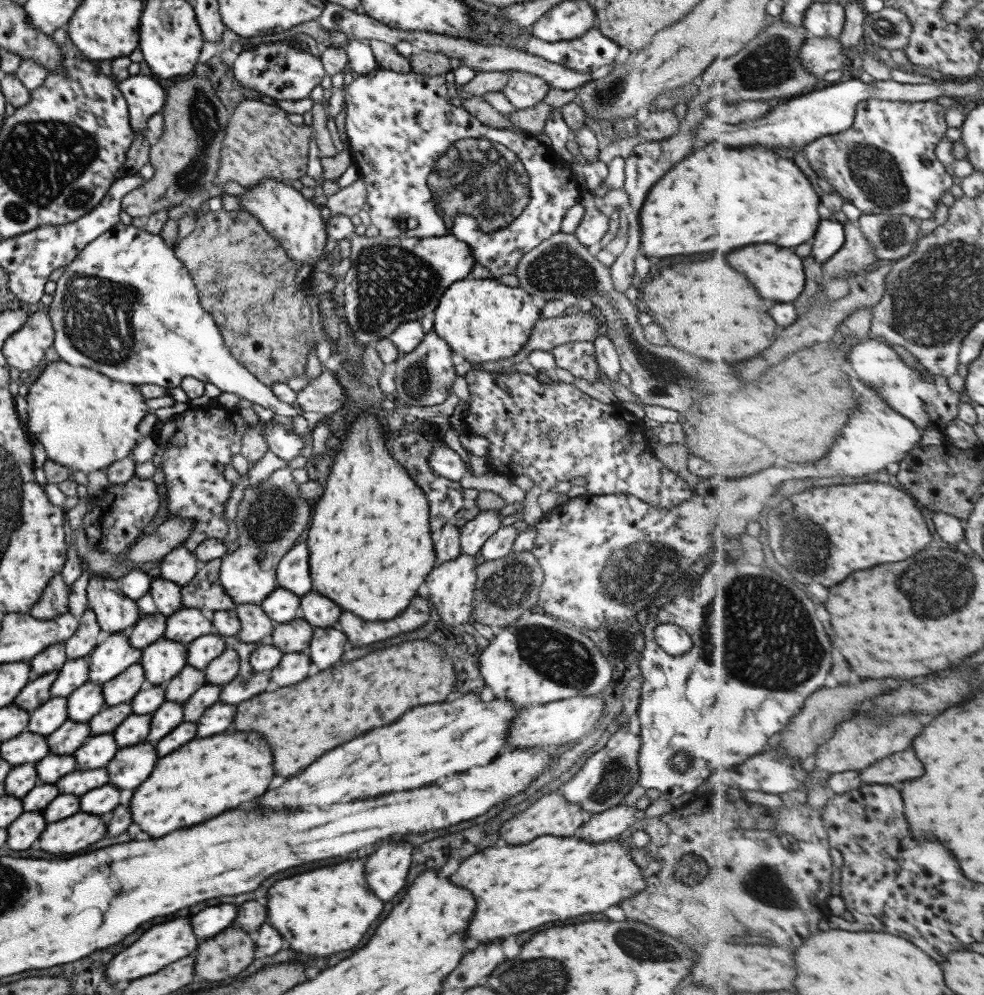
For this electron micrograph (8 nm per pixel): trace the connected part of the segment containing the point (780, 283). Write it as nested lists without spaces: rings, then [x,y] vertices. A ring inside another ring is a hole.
[[[747,246],[743,250],[737,250],[729,254],[731,266],[739,270],[741,274],[747,274],[759,286],[759,292],[763,298],[775,300],[775,302],[795,302],[801,292],[805,290],[805,270],[803,270],[803,258],[795,252],[779,246]]]

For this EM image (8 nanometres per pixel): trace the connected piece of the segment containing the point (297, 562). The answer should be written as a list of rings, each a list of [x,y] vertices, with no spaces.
[[[295,542],[279,559],[275,578],[278,588],[285,588],[298,597],[312,590],[307,566],[307,548],[303,542]]]

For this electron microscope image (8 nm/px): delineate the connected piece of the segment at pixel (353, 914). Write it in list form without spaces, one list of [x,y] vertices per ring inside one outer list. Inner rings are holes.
[[[359,860],[311,870],[275,882],[267,892],[267,924],[289,942],[293,952],[327,958],[353,948],[379,916],[381,902],[369,892]]]

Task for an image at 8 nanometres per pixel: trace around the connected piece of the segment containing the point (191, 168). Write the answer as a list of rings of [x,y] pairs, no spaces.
[[[197,74],[171,85],[167,89],[161,114],[163,119],[162,133],[158,141],[149,148],[149,162],[153,167],[153,176],[150,180],[144,180],[140,186],[127,192],[120,201],[120,210],[131,218],[147,218],[155,212],[168,211],[176,205],[186,203],[191,197],[207,191],[216,180],[220,149],[229,114],[217,98],[207,76]]]

